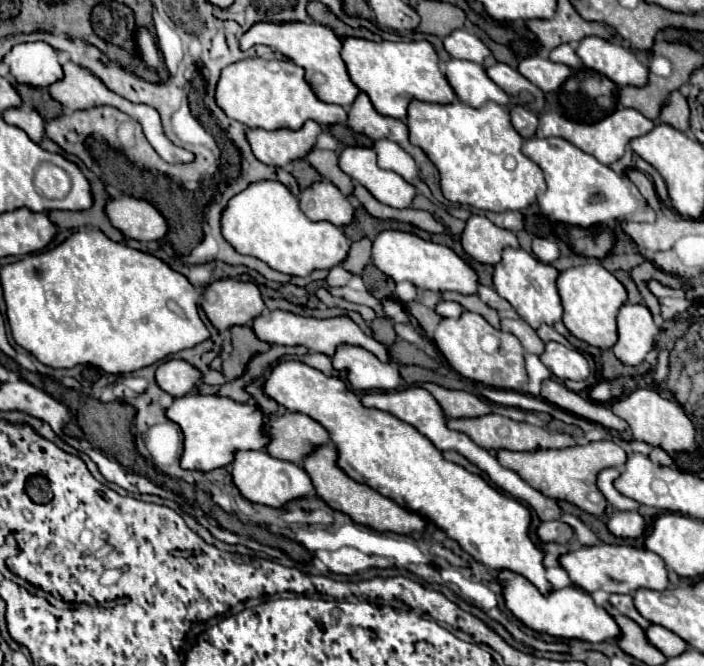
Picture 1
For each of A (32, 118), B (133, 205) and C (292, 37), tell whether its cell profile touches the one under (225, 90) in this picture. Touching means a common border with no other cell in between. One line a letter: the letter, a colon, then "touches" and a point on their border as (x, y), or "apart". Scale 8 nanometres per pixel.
A: apart
B: apart
C: touches (311, 86)

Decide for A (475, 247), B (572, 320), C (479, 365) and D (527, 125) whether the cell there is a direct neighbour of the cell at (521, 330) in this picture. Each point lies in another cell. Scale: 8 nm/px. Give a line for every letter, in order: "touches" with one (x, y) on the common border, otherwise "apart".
A: apart
B: apart
C: touches (516, 338)
D: apart

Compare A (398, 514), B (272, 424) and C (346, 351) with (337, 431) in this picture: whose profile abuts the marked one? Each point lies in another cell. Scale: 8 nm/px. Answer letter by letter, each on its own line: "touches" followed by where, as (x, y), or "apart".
A: touches (370, 486)
B: touches (310, 418)
C: touches (351, 388)

